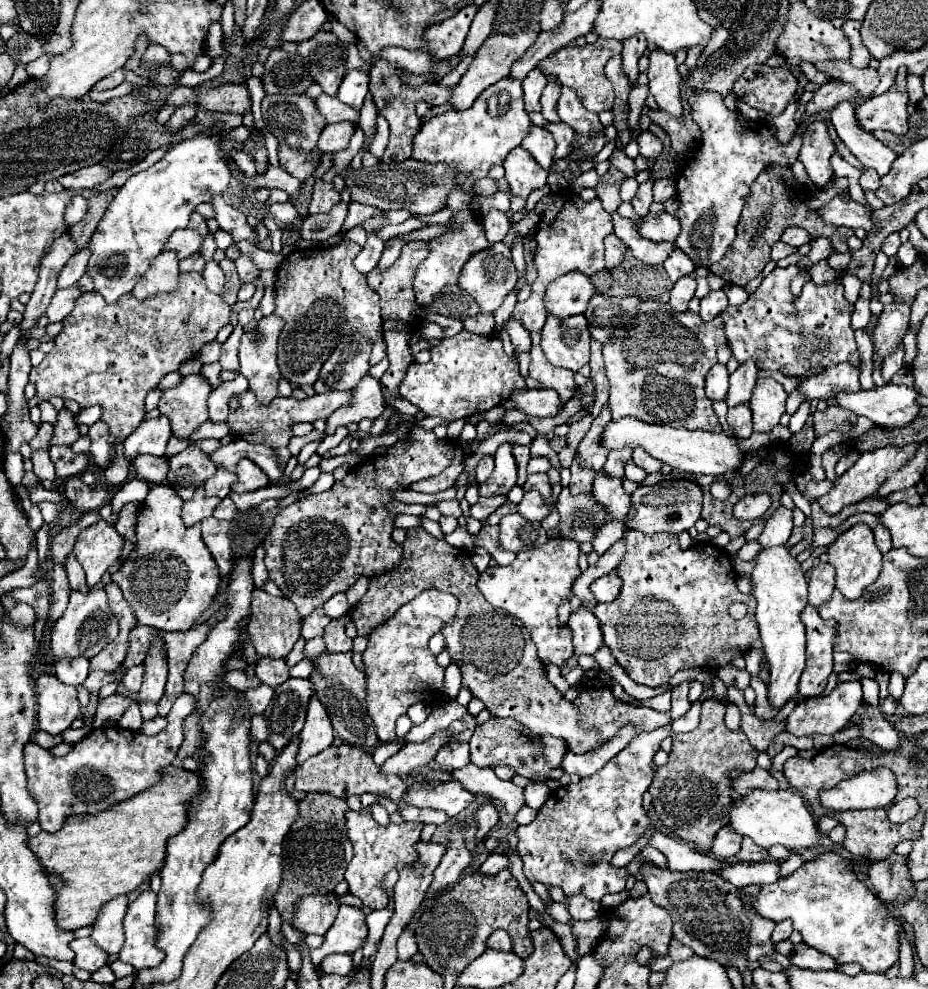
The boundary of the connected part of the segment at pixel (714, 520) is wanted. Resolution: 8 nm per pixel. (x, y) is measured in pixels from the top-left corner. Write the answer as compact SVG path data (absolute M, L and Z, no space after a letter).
M673 471L673 477L693 479L693 481L697 481L701 485L701 489L703 489L703 513L701 513L701 519L705 519L709 525L720 525L733 539L743 535L753 525L751 521L741 521L741 519L737 519L733 515L733 507L735 507L737 501L729 501L729 497L725 501L719 501L709 493L711 483L715 481L713 477L693 477L693 475L677 473L677 471Z

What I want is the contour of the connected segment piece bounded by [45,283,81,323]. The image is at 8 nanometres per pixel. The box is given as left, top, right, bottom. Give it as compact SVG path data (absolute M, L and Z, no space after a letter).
M77 283L67 287L67 289L57 289L57 293L53 295L53 299L51 299L51 303L49 303L47 311L45 311L49 323L63 321L73 311L75 301L77 301L79 295L81 295L81 289L79 289Z

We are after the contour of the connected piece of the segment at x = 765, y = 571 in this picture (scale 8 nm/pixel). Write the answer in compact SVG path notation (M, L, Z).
M763 547L753 559L755 567L749 573L751 595L757 601L755 617L759 623L761 643L771 665L769 677L769 703L773 709L783 707L797 695L799 675L805 669L805 627L799 619L807 605L807 577L801 571L801 563L789 553L791 547Z

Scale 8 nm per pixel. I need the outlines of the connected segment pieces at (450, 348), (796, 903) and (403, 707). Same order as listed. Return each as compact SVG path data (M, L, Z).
M463 329L455 337L441 339L439 345L431 349L429 363L409 365L399 385L399 395L427 415L439 415L445 421L455 421L501 405L513 389L525 389L525 379L519 373L517 359L503 351L503 341L497 335L483 337Z
M823 853L821 857L807 861L795 873L779 879L773 885L749 885L739 889L737 893L737 897L747 895L753 899L751 909L757 915L771 919L773 923L791 919L793 929L803 935L803 941L809 947L815 947L817 951L833 957L837 963L859 963L865 973L885 973L899 959L901 923L897 919L889 919L885 907L877 903L875 893L857 881L853 873L853 863L849 859L843 859L839 853Z
M423 591L413 601L397 609L393 617L375 627L363 653L367 673L367 713L383 743L395 741L395 721L405 715L413 703L437 705L443 701L445 669L437 665L429 651L429 637L441 631L457 611L457 597L439 591Z

